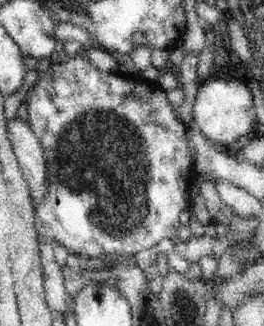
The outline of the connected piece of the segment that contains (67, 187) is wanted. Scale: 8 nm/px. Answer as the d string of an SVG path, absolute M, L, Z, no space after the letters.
M80 52L74 59L56 58L51 68L39 78L32 89L34 93L28 103L27 122L42 146L43 163L46 168L44 176L46 183L42 187L42 195L33 197L33 191L29 189L30 197L33 199L33 211L35 212L33 216L38 237L44 237L56 245L62 245L70 254L80 259L101 259L103 261L106 258L114 259L139 254L140 251L154 247L162 239L172 239L180 227L180 215L188 209L185 193L194 175L190 156L186 154L186 144L184 144L186 127L178 121L176 109L169 102L167 94L161 91L155 83L139 82L135 76L129 78L114 75L112 72L101 72Z

